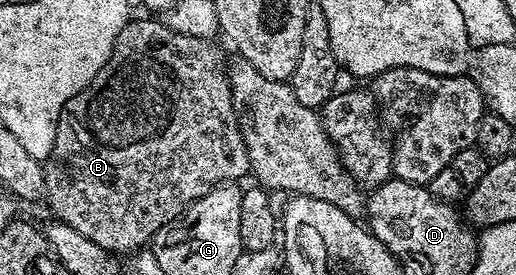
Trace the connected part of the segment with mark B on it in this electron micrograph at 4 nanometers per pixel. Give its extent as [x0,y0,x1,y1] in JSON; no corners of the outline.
[43,18,250,253]

